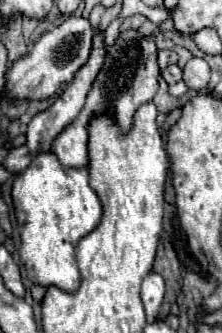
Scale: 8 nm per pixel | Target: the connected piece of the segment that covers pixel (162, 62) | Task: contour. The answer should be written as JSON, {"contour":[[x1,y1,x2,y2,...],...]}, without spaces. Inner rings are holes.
{"contour":[[159,50,157,62,159,62,159,68,165,70,169,64,177,64,177,54,173,50]]}

